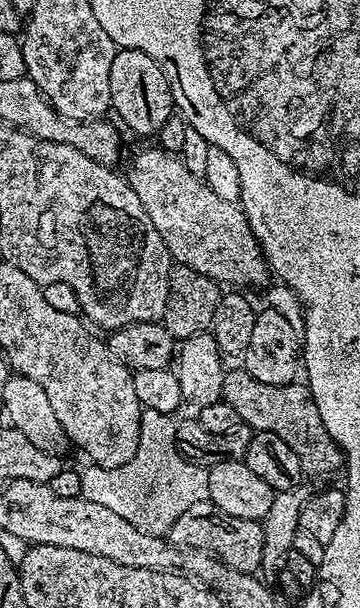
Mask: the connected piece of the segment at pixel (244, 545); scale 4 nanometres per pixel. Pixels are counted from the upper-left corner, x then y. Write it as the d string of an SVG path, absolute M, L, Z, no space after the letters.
M210 501L198 502L193 504L193 508L185 508L185 512L177 516L165 537L172 546L181 546L184 550L204 550L206 554L213 554L228 568L242 574L258 575L264 569L265 532L262 521L229 516L212 506Z

